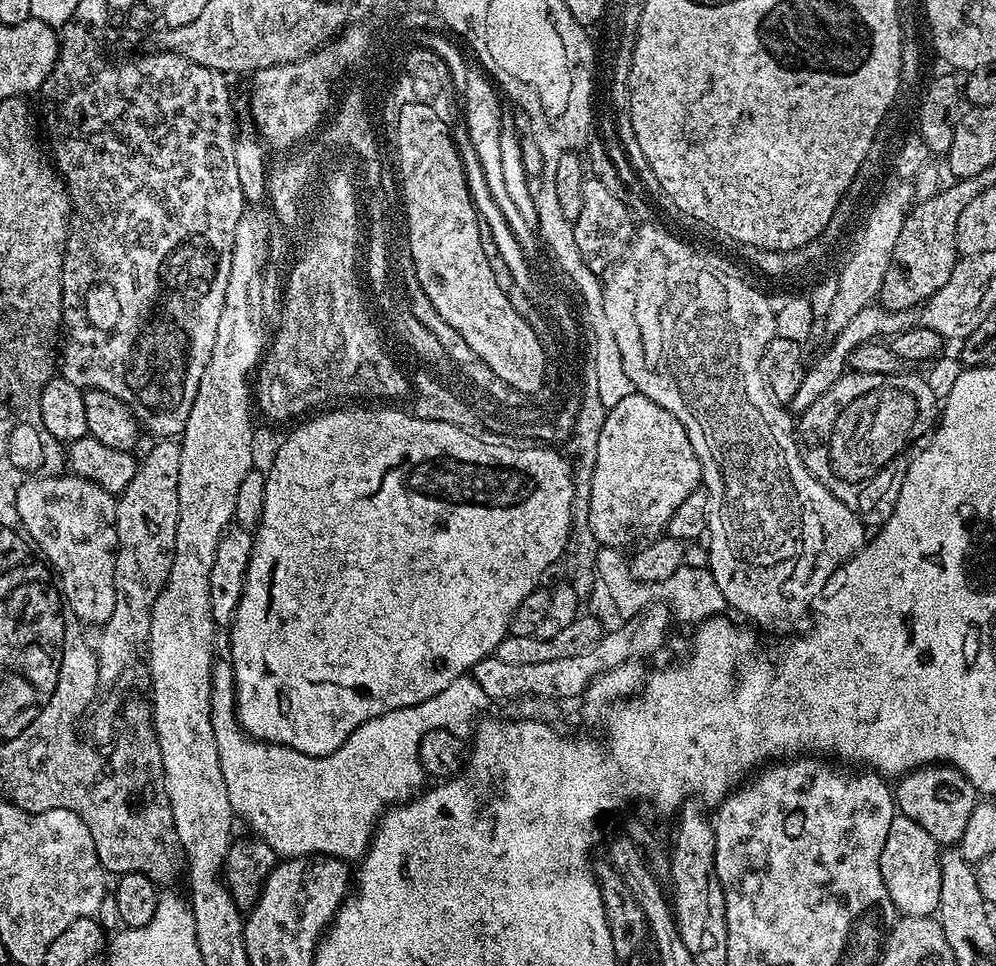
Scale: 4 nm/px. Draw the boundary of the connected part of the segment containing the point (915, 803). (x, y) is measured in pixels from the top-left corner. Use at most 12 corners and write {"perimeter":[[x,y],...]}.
{"perimeter":[[957,768],[899,777],[899,815],[959,845],[978,793]]}

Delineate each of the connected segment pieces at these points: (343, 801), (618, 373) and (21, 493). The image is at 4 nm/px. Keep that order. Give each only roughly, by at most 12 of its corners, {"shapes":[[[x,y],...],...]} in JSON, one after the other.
{"shapes":[[[465,674],[362,722],[338,750],[276,744],[244,824],[280,858],[359,861],[425,787],[422,734],[471,737]],[[555,179],[539,181],[534,224],[588,303],[598,398],[613,408],[634,389],[604,317],[601,277],[574,242]],[[75,474],[16,492],[84,626],[114,612],[116,501]]]}

